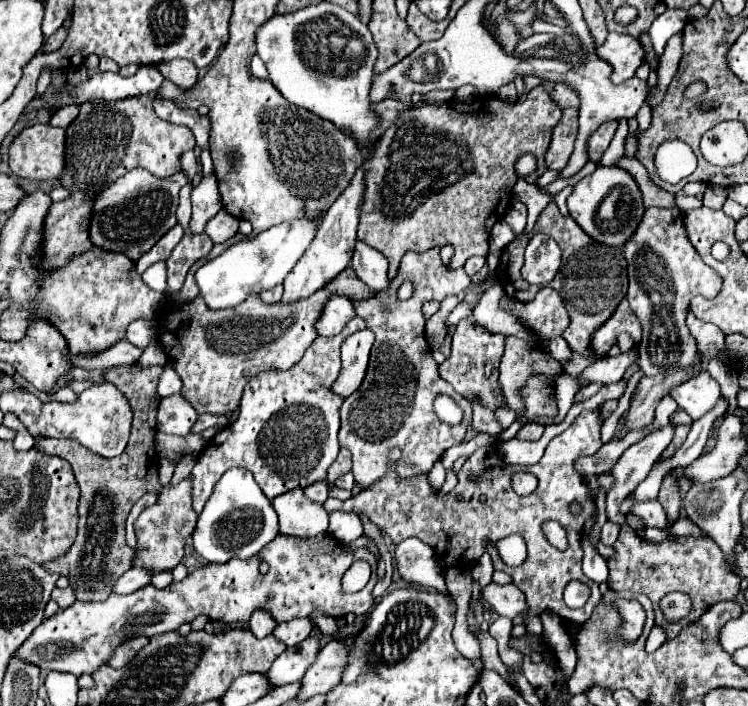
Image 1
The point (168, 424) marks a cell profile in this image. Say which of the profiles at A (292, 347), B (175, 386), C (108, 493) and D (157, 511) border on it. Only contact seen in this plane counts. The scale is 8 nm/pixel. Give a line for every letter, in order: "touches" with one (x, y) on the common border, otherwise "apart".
A: touches (189, 403)
B: touches (171, 394)
C: touches (157, 412)
D: apart

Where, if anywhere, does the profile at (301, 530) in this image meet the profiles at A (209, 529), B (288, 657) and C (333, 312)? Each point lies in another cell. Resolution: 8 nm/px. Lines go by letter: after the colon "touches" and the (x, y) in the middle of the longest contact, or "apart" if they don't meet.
A: touches (277, 515)
B: apart
C: apart

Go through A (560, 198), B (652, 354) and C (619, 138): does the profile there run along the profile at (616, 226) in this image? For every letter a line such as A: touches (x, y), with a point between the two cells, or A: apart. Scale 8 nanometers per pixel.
A: touches (566, 201)
B: touches (636, 229)
C: touches (606, 166)

